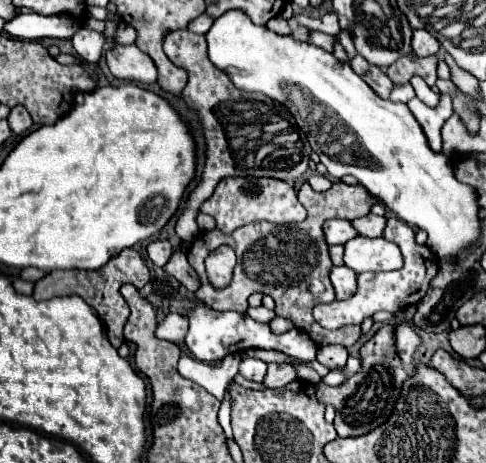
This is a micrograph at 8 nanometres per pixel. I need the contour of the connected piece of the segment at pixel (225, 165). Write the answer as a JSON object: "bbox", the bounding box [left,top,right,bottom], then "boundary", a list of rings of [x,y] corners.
{"bbox":[164,29,312,243],"boundary":[[[188,29],[168,33],[164,41],[164,51],[176,65],[188,71],[188,85],[182,95],[184,101],[200,113],[208,145],[202,181],[188,197],[186,209],[176,223],[176,235],[184,243],[190,243],[198,235],[196,213],[222,179],[248,175],[274,177],[292,183],[306,173],[312,149],[308,145],[306,133],[296,125],[292,113],[286,107],[282,111],[282,105],[266,95],[236,89],[230,77],[226,77],[226,73],[210,63],[210,59],[206,57],[204,35],[190,33]]]}

